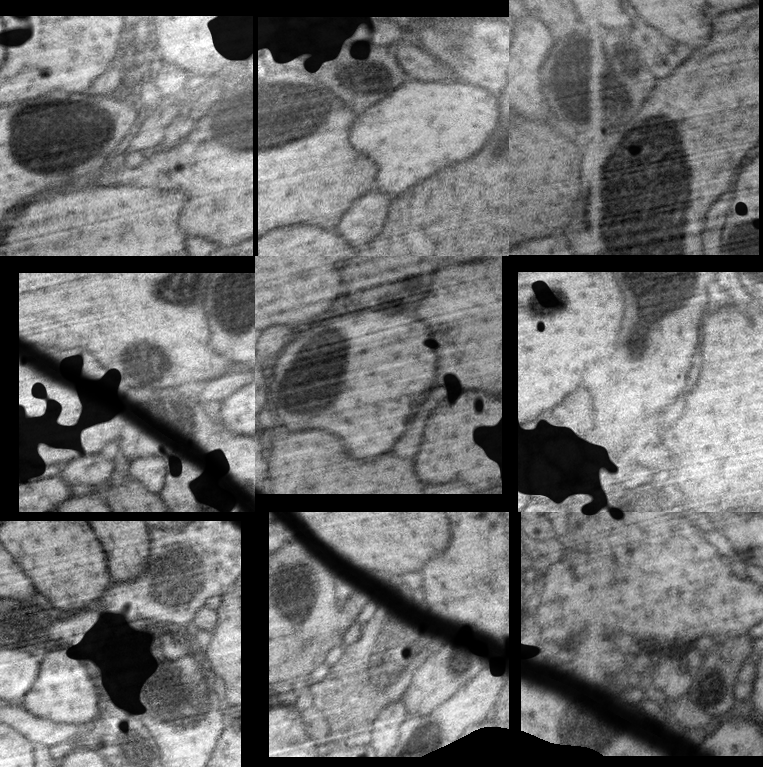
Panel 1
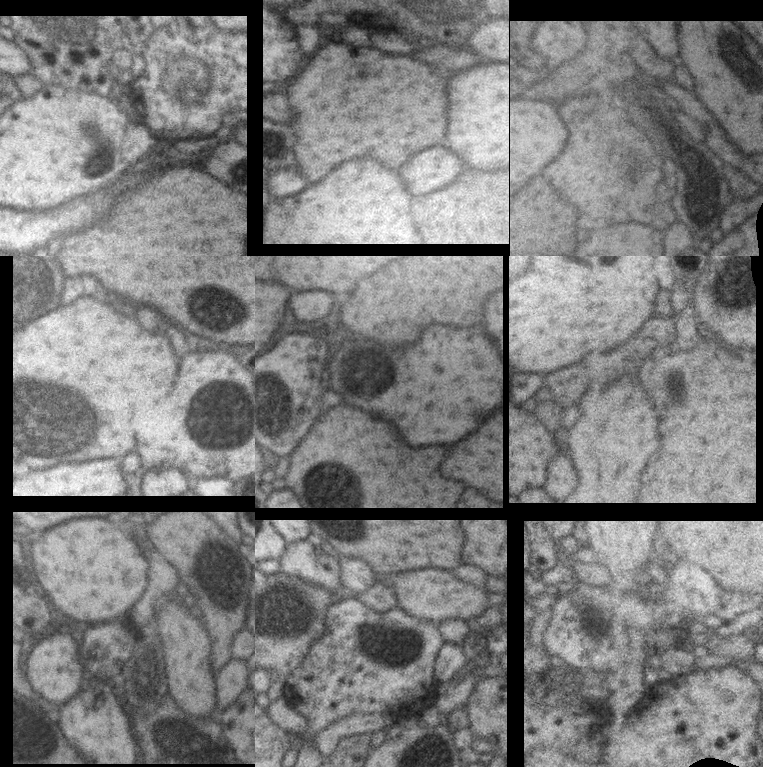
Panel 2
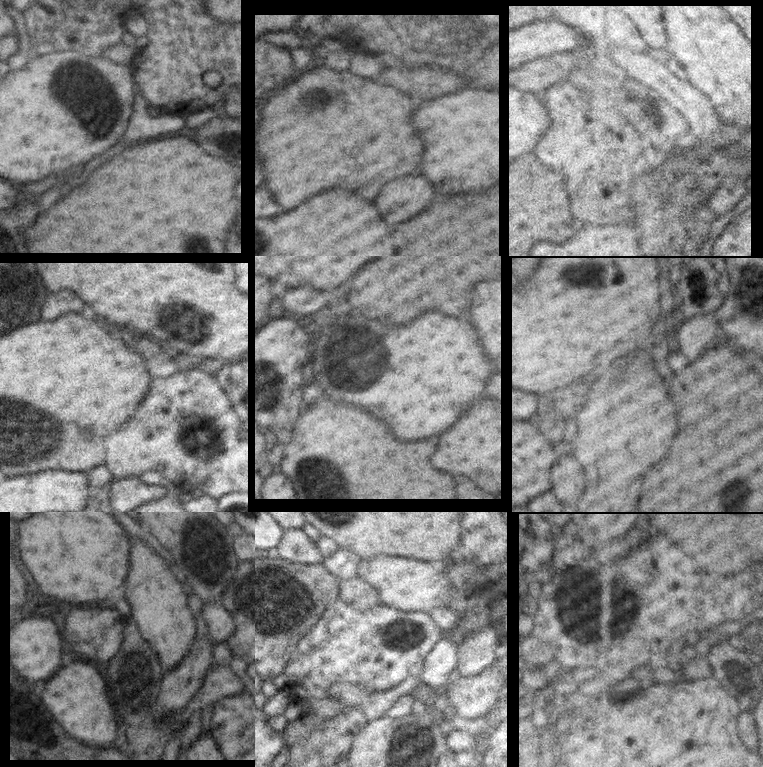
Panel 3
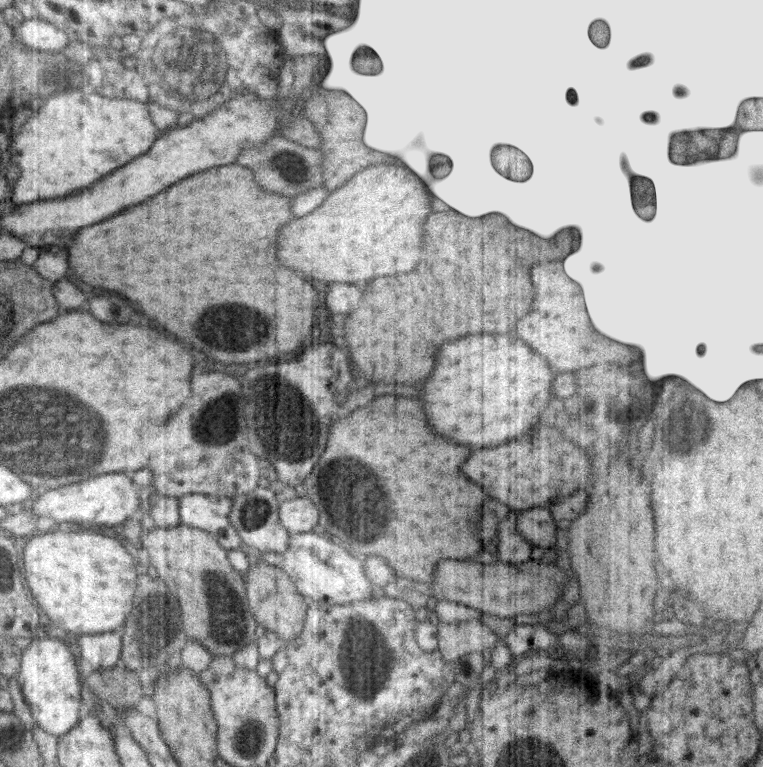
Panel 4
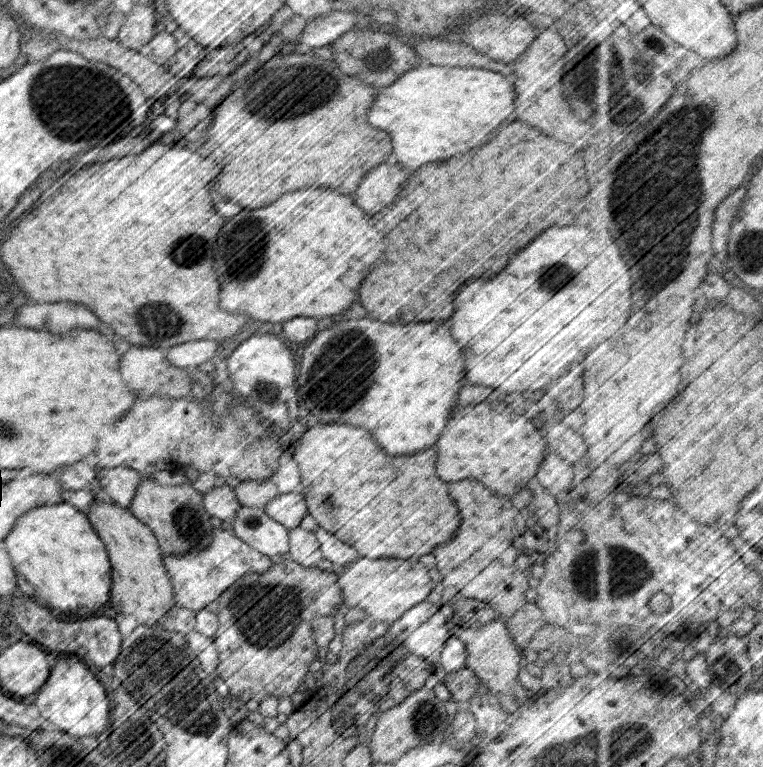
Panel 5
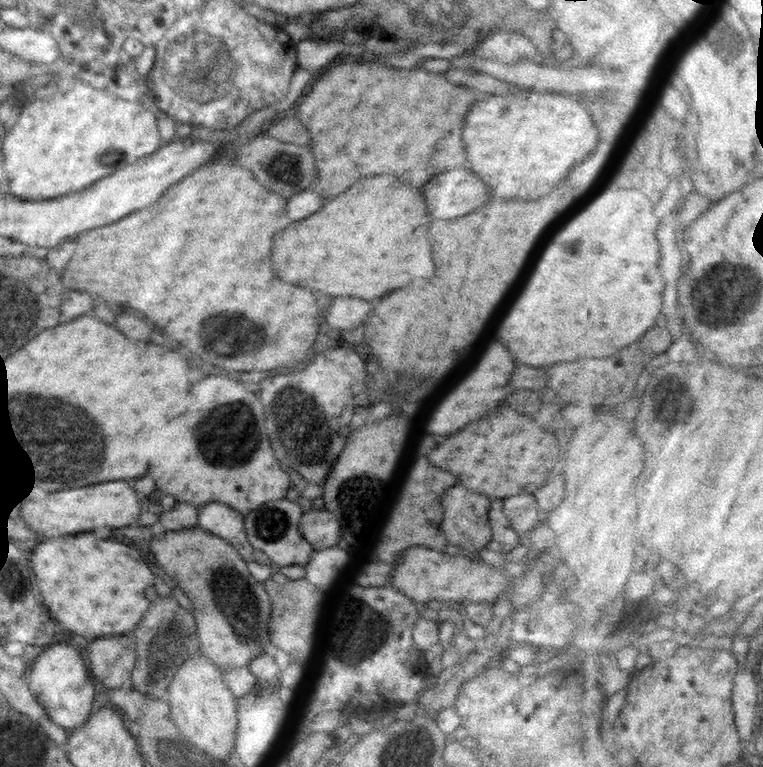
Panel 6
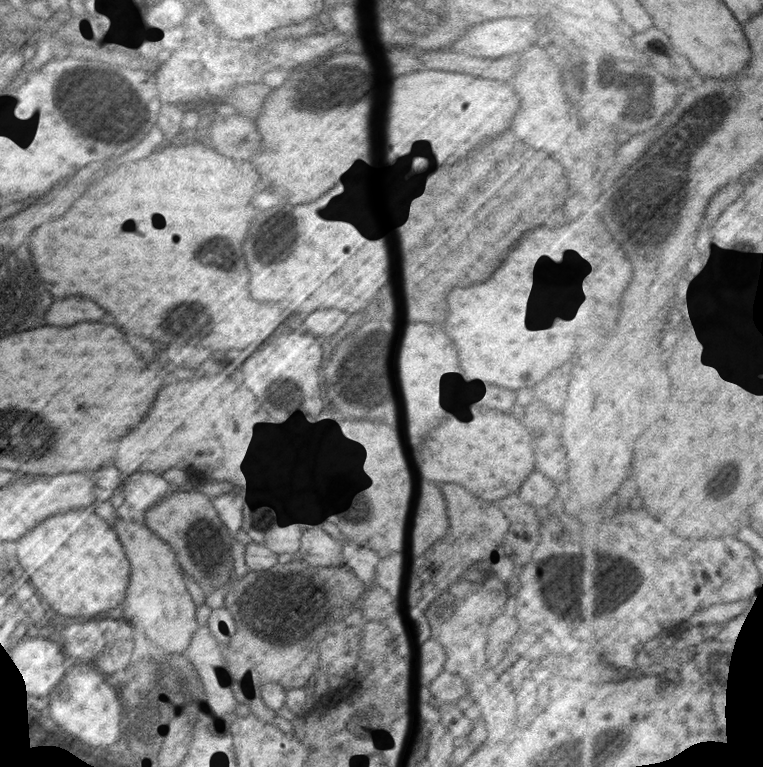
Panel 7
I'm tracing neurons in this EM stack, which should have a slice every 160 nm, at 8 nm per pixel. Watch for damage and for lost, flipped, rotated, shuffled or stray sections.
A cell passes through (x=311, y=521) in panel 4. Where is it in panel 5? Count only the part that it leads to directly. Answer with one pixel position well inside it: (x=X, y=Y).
(x=288, y=509)

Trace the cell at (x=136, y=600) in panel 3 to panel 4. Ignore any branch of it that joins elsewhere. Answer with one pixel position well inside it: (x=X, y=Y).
(x=185, y=722)

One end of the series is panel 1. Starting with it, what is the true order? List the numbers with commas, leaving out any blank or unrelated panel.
1, 5, 7, 3, 2, 6, 4

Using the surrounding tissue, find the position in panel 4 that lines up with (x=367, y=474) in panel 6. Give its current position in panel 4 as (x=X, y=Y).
(x=342, y=460)

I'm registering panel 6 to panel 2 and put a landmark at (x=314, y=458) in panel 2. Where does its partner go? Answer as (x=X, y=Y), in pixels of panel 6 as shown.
(x=345, y=476)

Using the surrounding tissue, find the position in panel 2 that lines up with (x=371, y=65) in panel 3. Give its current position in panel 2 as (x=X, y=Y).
(x=379, y=38)

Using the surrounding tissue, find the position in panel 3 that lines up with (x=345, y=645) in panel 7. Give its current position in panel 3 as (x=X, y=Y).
(x=322, y=644)

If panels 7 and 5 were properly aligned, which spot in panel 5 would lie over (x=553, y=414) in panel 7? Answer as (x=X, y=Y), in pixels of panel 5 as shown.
(x=567, y=413)

